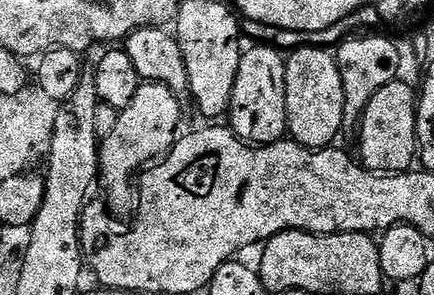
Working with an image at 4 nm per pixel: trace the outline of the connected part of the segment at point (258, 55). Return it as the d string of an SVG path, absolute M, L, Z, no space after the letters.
M251 45L239 57L237 81L230 93L229 126L246 143L278 143L288 134L285 85L287 60L284 52L275 50L279 49L271 45Z

